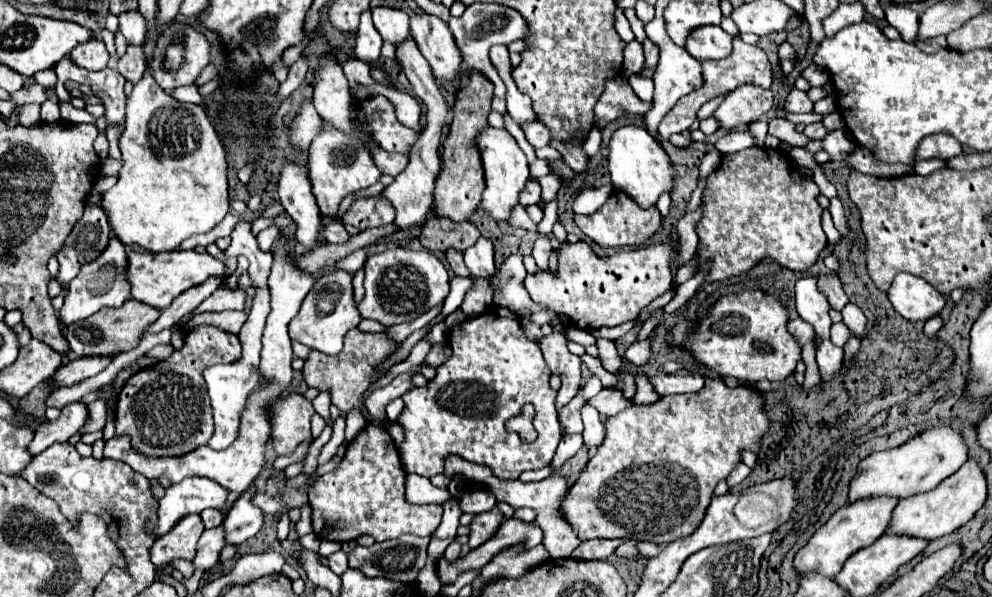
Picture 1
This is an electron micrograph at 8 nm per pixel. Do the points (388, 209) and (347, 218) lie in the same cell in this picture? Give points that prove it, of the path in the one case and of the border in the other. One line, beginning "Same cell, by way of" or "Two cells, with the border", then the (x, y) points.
Same cell, by way of (380, 204), (374, 200)

